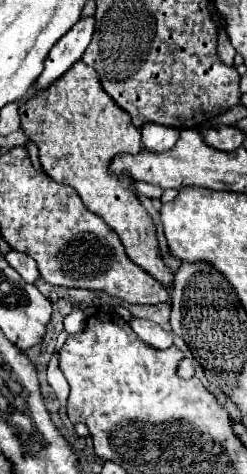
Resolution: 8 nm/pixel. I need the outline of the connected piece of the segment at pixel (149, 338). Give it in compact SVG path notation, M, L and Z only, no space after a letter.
M132 319L130 327L140 337L140 341L144 341L144 345L152 345L152 349L162 351L172 345L172 337L160 325L156 325L148 319Z

